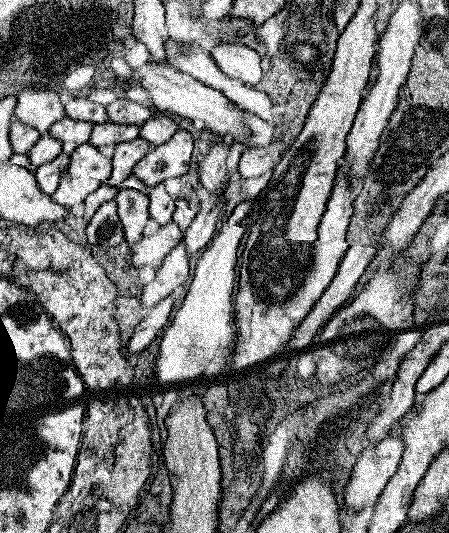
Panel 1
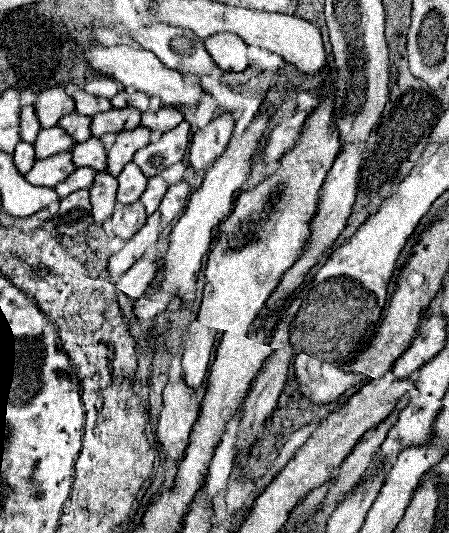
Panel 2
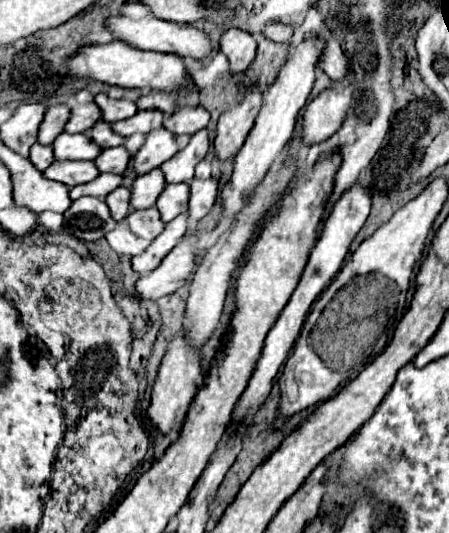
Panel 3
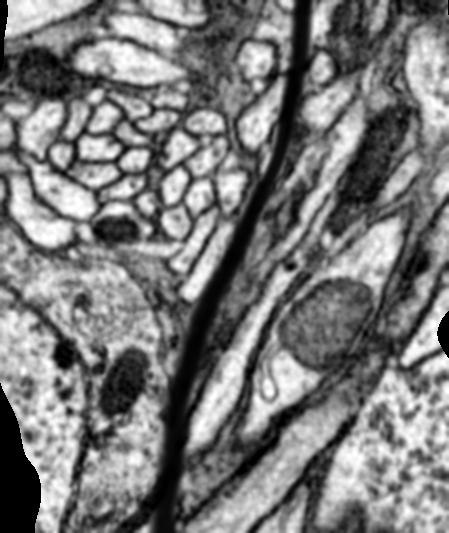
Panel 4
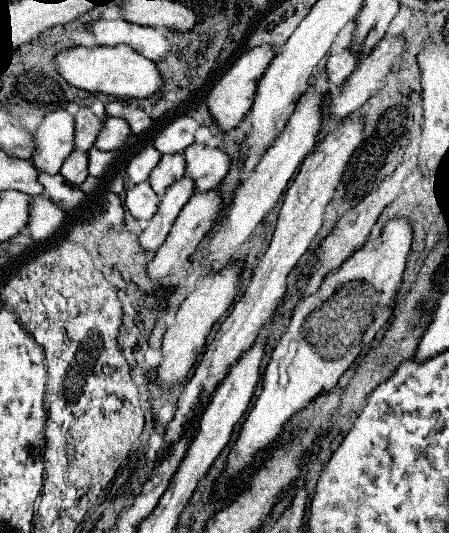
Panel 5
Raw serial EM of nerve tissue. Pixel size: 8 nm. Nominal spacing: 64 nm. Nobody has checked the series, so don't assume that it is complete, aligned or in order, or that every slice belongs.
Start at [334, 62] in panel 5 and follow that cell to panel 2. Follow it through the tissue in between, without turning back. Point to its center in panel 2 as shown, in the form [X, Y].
[300, 43]

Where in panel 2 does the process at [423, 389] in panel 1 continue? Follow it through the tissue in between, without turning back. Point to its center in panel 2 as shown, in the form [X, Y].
[431, 339]

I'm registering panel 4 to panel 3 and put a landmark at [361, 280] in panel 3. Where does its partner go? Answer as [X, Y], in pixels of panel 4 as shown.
[333, 281]

